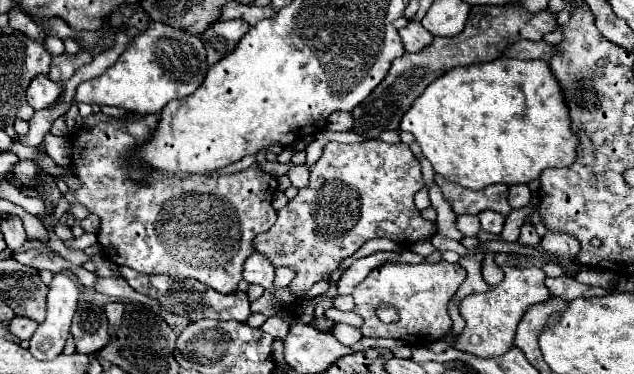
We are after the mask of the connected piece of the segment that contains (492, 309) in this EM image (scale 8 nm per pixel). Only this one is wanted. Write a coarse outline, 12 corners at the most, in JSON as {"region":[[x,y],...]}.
{"region":[[506,268],[469,294],[453,348],[483,358],[513,346],[531,304],[549,300],[541,268]]}

